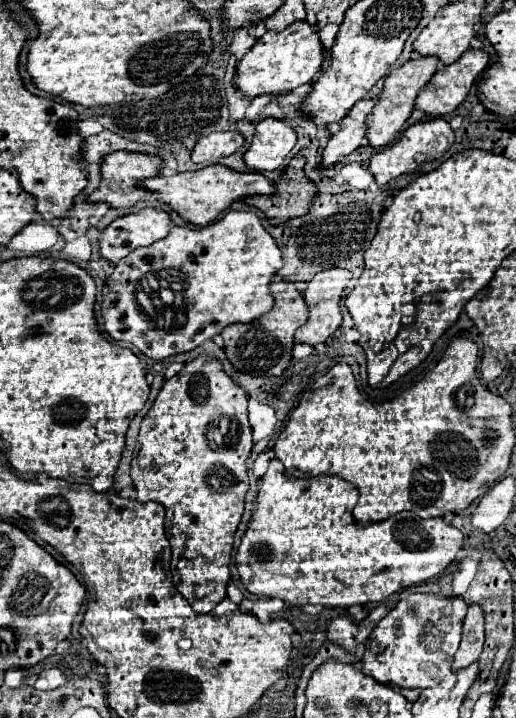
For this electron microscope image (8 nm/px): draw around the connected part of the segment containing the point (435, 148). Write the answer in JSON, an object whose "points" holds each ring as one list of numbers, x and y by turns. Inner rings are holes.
{"points":[[436,118,436,120,430,120,430,122,418,122,418,124,412,124,410,128,406,128,392,146,374,154,368,168,374,174,376,184,384,186,404,172,414,172,416,166,418,166,416,154,428,154,430,158,440,158,452,146,452,142,454,142,454,132,452,132,452,128,446,120]]}

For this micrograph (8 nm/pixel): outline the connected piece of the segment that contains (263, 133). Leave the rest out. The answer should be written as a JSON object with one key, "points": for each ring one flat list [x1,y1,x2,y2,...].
{"points":[[264,118,256,124,256,134,250,148,244,152,244,164,250,170,276,170,280,168,286,154,296,144,296,132,284,122]]}

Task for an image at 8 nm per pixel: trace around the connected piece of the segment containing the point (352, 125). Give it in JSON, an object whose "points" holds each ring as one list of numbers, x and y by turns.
{"points":[[360,100,352,106,346,118,340,122,340,130,328,140,328,146,322,152,322,168,330,168,342,162,344,156,354,152,360,146,366,146,364,120,372,112,374,100]]}

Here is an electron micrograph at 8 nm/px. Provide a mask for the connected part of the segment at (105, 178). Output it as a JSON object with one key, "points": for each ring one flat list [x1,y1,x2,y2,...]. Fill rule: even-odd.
{"points":[[124,150,112,152,106,158,102,158,102,162,100,162,100,172,102,172,100,186,86,200,106,202,110,208,130,208,130,206,146,200,152,194,152,192,140,188,138,182,156,176,160,166,162,166,162,160,158,156,148,156,148,154,140,154,140,152,124,152]]}

